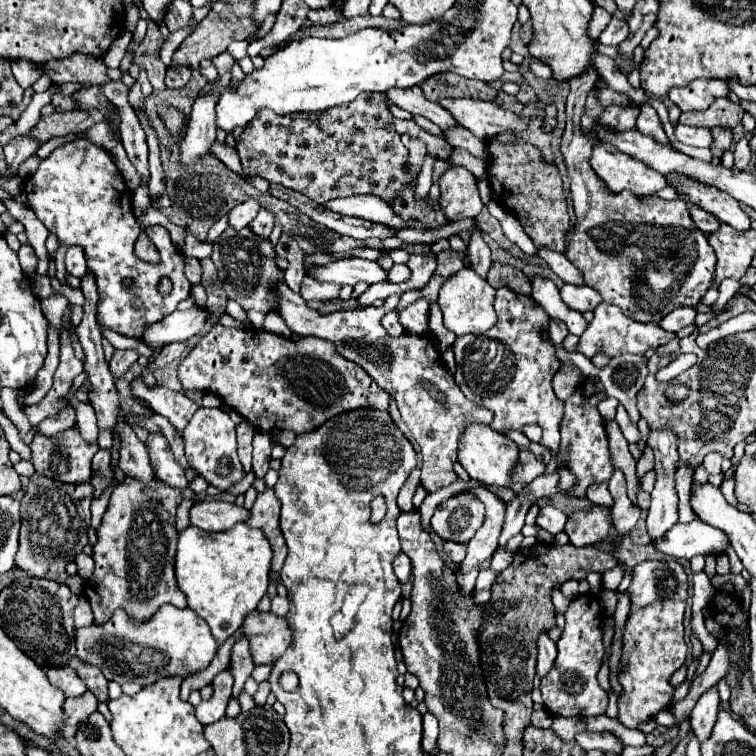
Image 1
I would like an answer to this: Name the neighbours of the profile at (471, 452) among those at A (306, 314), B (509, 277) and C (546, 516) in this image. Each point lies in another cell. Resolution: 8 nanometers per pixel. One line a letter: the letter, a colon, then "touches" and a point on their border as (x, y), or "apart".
A: touches (463, 431)
B: apart
C: apart

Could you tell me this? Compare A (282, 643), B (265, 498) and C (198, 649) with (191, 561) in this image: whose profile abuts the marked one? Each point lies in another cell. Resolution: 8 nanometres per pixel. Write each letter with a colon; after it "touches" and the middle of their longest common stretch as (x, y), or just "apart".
A: touches (245, 617)
B: touches (270, 547)
C: touches (206, 624)

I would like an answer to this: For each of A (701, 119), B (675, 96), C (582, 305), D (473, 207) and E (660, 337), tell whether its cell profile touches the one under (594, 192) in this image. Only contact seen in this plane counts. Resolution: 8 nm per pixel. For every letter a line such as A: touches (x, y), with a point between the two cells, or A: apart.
A: apart
B: apart
C: touches (595, 290)
D: apart
E: touches (627, 315)

